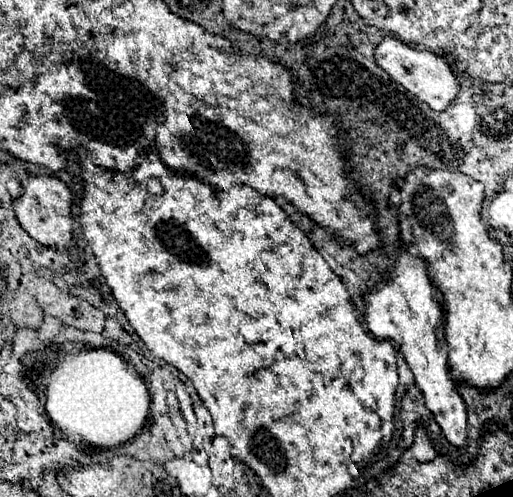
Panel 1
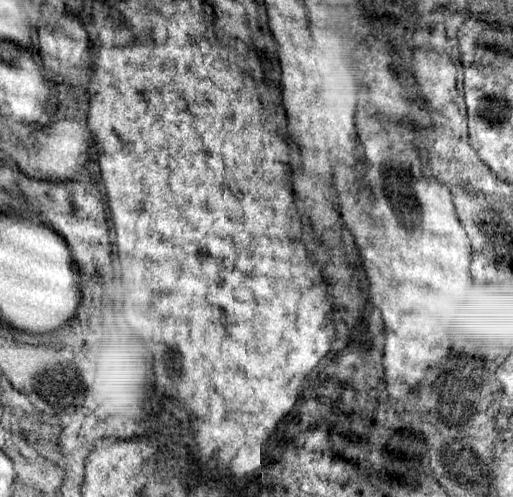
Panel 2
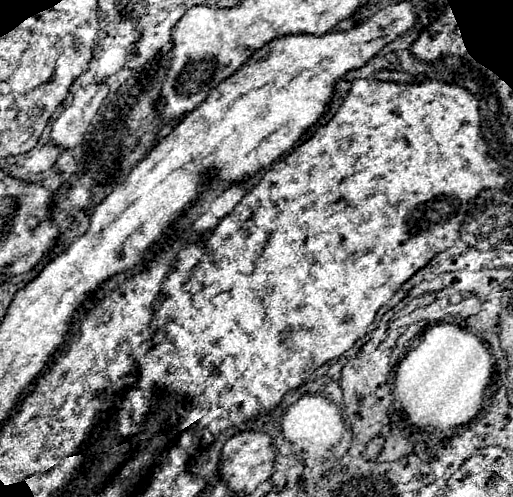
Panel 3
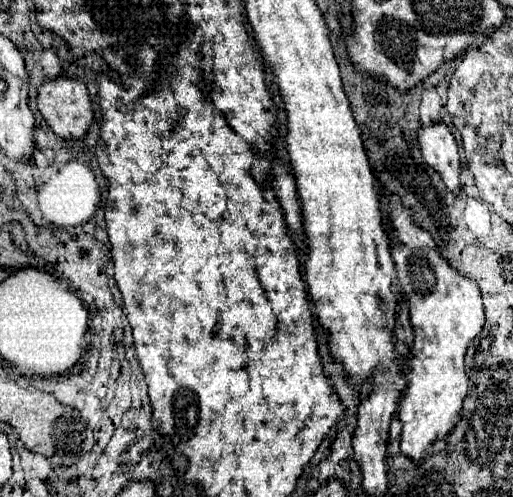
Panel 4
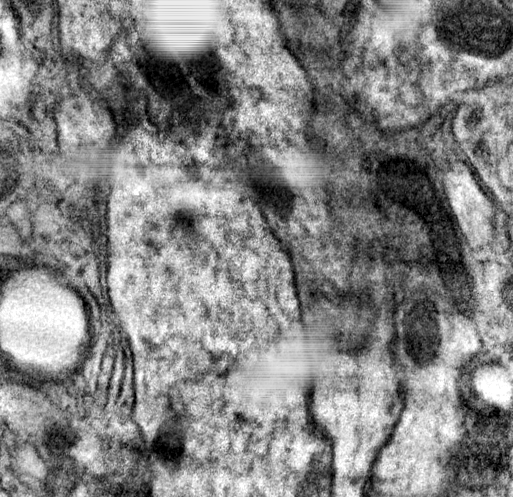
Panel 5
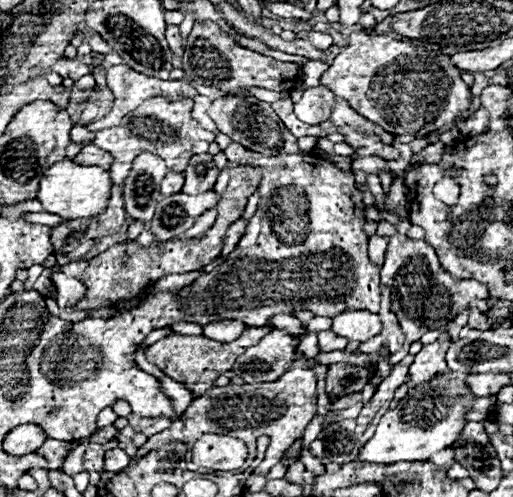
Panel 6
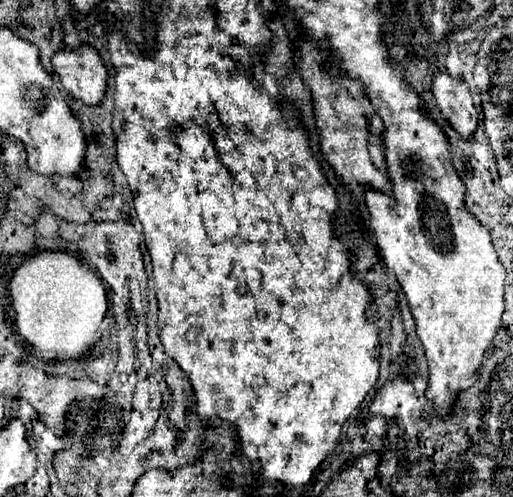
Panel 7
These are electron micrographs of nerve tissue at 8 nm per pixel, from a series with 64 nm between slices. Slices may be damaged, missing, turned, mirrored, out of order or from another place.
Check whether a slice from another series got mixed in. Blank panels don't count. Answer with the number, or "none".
6

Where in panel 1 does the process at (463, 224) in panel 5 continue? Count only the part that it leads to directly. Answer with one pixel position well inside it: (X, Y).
(432, 78)

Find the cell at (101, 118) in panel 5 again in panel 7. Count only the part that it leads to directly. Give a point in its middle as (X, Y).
(82, 71)

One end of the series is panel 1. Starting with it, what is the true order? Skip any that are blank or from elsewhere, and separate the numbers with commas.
1, 5, 3, 4, 2, 7

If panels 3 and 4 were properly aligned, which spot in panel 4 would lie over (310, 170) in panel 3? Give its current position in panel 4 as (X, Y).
(285, 340)

